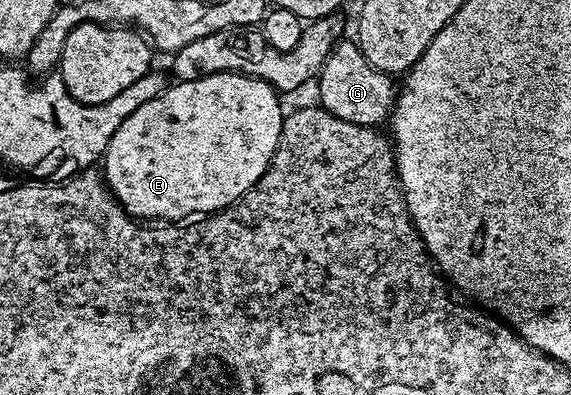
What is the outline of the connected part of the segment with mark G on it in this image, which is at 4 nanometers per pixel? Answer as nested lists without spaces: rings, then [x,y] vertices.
[[[342,41],[333,46],[333,51],[321,66],[316,83],[320,106],[335,117],[360,127],[376,128],[381,125],[377,123],[384,119],[386,122],[393,114],[393,104],[397,102],[399,94],[398,88],[393,88],[394,80],[382,71],[375,70],[353,41]]]

